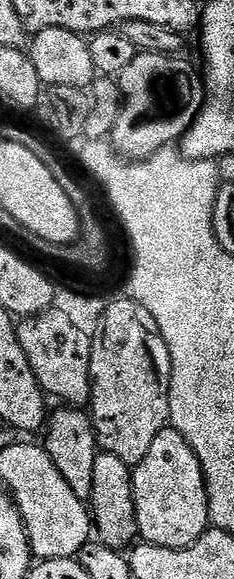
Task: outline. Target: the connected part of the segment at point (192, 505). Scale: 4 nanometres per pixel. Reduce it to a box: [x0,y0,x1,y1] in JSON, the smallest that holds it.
[131,426,211,548]

